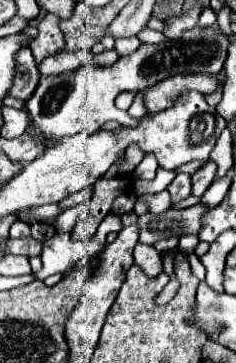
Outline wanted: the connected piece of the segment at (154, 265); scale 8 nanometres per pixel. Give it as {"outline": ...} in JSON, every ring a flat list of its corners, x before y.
{"outline":[[137,243,133,251,134,263,144,271,148,279,158,277,163,271,160,253,152,245]]}

